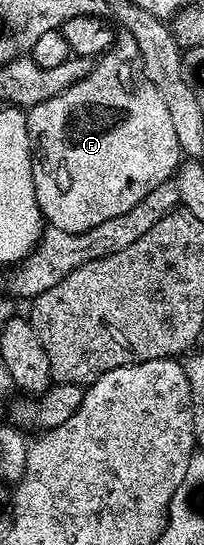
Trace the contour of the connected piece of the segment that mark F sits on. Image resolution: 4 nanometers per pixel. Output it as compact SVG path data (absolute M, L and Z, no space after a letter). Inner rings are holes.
M126 30L119 34L112 55L110 51L99 56L86 78L58 93L58 97L50 97L50 101L42 101L26 111L28 140L32 143L32 180L40 213L47 226L66 233L89 231L102 225L102 221L110 221L110 217L130 213L152 187L169 182L182 161L169 110L154 85L142 78L138 42ZM88 93L137 93L139 101L146 103L146 111L116 99L91 99Z

